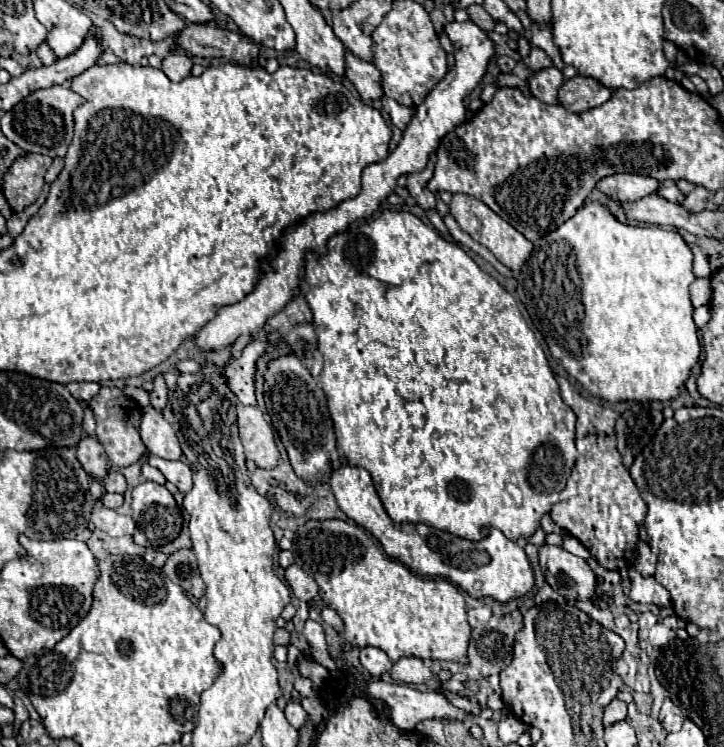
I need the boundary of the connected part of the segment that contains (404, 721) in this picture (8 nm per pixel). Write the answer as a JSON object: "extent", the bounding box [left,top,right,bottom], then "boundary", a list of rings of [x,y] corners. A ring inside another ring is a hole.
{"extent":[364,681,468,731],"boundary":[[[372,681],[372,683],[366,683],[364,685],[366,691],[376,697],[376,699],[382,699],[388,707],[390,707],[390,717],[392,717],[392,723],[400,729],[400,731],[414,731],[416,725],[424,719],[454,719],[454,721],[466,721],[468,719],[468,713],[464,709],[458,709],[456,705],[452,705],[444,695],[436,693],[436,691],[430,691],[430,693],[422,693],[422,691],[416,691],[408,685],[402,685],[402,683],[384,683],[384,681]]]}

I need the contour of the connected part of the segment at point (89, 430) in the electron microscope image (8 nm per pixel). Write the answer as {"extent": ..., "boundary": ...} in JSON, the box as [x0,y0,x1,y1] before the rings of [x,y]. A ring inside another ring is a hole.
{"extent":[82,401,96,437],"boundary":[[[84,401],[84,423],[82,423],[82,429],[84,429],[84,433],[88,435],[88,437],[96,437],[96,433],[94,433],[94,427],[96,427],[96,423],[94,423],[94,415],[92,415],[92,411],[90,411],[90,407],[88,407],[88,401]]]}

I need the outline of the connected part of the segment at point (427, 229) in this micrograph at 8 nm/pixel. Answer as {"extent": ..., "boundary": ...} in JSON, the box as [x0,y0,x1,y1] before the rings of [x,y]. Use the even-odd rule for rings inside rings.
{"extent":[306,211,578,541],"boundary":[[[382,211],[380,217],[354,225],[354,231],[350,227],[344,233],[334,235],[328,241],[328,253],[324,257],[316,259],[312,253],[308,253],[306,283],[310,287],[310,295],[306,299],[314,313],[318,349],[324,357],[320,381],[328,399],[330,417],[334,421],[338,449],[350,465],[362,467],[372,475],[386,513],[396,523],[426,523],[468,541],[484,539],[490,529],[500,529],[512,541],[534,535],[534,531],[540,527],[542,515],[546,515],[552,505],[560,501],[560,491],[566,487],[572,463],[578,457],[574,445],[576,415],[562,401],[546,355],[532,329],[526,325],[514,297],[504,291],[496,279],[484,273],[460,245],[448,243],[434,227],[424,225],[412,213],[402,211]]]}

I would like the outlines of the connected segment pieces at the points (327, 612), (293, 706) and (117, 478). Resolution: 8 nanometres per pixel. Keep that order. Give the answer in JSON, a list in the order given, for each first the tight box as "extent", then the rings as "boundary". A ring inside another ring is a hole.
[{"extent":[320,607,342,633],"boundary":[[[324,607],[320,615],[322,615],[322,619],[324,619],[328,625],[332,625],[332,627],[334,627],[338,633],[342,631],[342,619],[338,619],[338,615],[336,615],[336,611],[334,611],[334,609]]]},{"extent":[286,701,306,727],"boundary":[[[290,701],[288,705],[286,705],[286,719],[290,721],[290,723],[294,723],[294,727],[302,727],[304,725],[304,721],[306,721],[306,711],[302,709],[302,705],[300,703],[294,703],[294,701]]]},{"extent":[104,471,126,493],"boundary":[[[110,471],[104,479],[104,487],[110,493],[124,493],[126,491],[126,479],[120,471]]]}]

